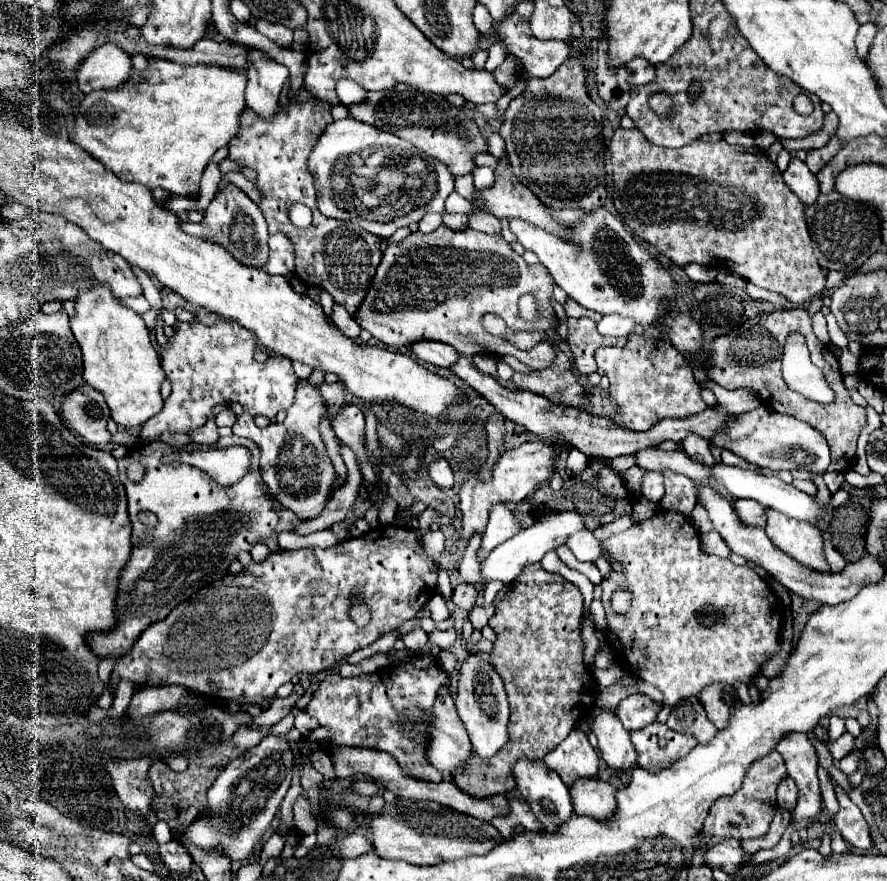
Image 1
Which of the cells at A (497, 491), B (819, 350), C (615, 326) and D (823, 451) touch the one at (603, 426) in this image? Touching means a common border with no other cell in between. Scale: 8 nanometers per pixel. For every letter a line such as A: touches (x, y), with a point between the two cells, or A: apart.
A: touches (545, 440)
B: touches (738, 388)
C: apart
D: touches (749, 410)

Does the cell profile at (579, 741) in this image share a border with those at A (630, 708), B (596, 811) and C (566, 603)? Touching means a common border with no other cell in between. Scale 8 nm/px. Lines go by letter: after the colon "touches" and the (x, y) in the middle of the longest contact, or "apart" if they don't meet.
A: apart
B: touches (583, 779)
C: touches (558, 743)

